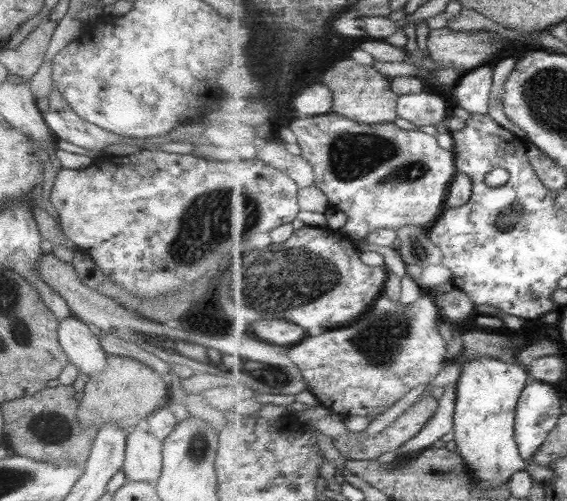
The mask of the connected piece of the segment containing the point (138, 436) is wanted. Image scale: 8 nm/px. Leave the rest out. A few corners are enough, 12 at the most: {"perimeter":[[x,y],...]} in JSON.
{"perimeter":[[136,428],[126,434],[121,471],[154,484],[161,441]]}

